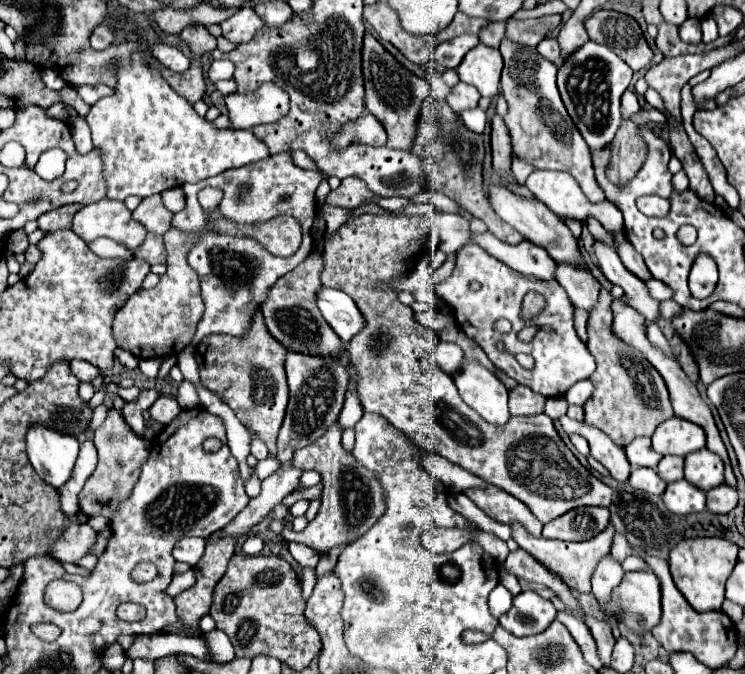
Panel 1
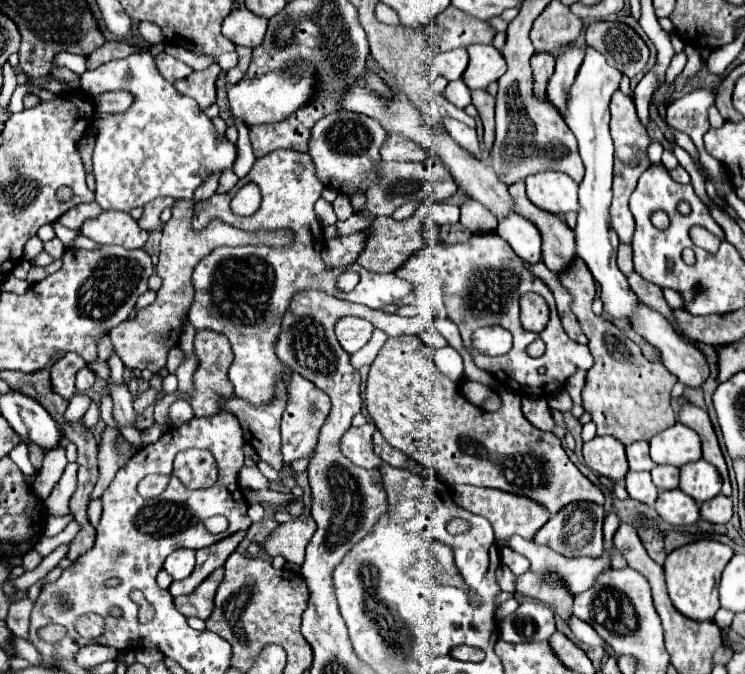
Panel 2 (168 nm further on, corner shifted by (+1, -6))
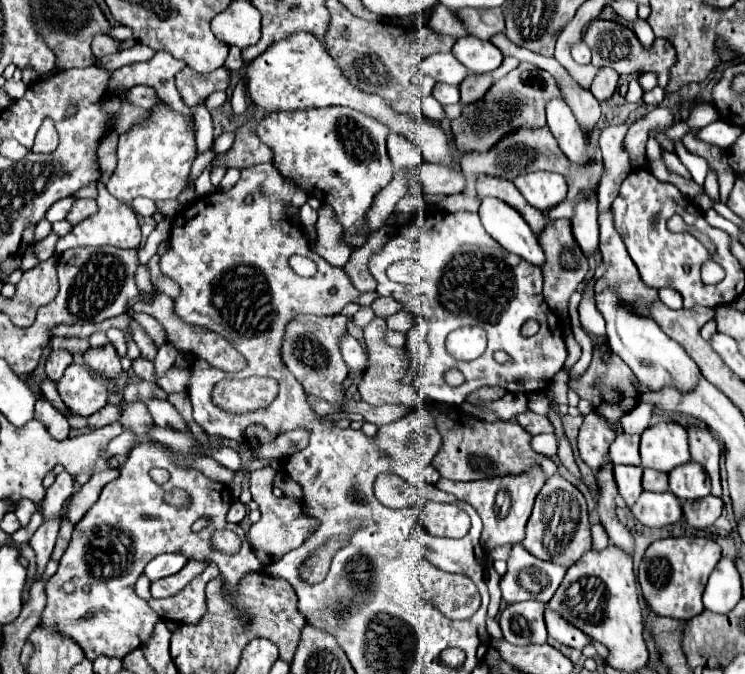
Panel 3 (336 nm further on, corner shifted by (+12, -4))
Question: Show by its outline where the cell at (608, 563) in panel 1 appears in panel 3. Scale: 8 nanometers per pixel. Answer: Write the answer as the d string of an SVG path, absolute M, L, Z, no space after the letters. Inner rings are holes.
M514 544L508 558L508 574L500 580L502 598L508 604L522 600L548 602L566 576L562 564L538 560L522 544Z

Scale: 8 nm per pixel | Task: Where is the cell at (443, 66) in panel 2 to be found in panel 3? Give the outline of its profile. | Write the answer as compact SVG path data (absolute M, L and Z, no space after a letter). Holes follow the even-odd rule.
M432 54L422 60L422 72L426 76L432 76L436 82L448 82L448 84L460 84L468 70L454 58L454 54Z

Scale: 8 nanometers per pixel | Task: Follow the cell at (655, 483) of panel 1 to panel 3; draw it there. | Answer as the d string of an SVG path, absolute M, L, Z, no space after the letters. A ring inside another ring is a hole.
M614 466L614 480L620 496L626 500L628 508L632 508L644 490L640 484L642 466Z

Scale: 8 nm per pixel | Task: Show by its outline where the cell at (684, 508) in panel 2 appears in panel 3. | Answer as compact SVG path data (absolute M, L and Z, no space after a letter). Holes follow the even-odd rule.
M642 492L632 514L646 526L664 528L682 518L682 502L672 492Z

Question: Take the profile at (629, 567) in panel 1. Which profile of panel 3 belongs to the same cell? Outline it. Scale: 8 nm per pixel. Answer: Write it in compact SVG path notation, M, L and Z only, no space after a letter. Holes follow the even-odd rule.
M594 524L592 526L592 548L594 550L602 550L606 546L608 546L608 536L606 536L602 524Z

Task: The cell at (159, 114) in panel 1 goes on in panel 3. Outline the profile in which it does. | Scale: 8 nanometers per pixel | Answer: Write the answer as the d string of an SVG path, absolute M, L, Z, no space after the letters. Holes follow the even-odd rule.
M164 102L154 104L146 118L140 118L128 132L118 136L118 164L106 182L106 190L122 204L132 204L136 196L150 200L178 198L190 174L194 138L196 132L190 116L172 110Z

